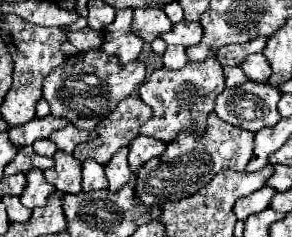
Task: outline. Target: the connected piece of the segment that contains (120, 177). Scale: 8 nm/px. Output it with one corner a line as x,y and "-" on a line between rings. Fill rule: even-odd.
121,148
117,154
113,154
113,158
105,164
105,174
107,174
107,180
109,180
109,190
111,192
117,192
125,182
129,182
131,178
131,170
129,170
129,164
127,164
127,154
129,154
129,148

